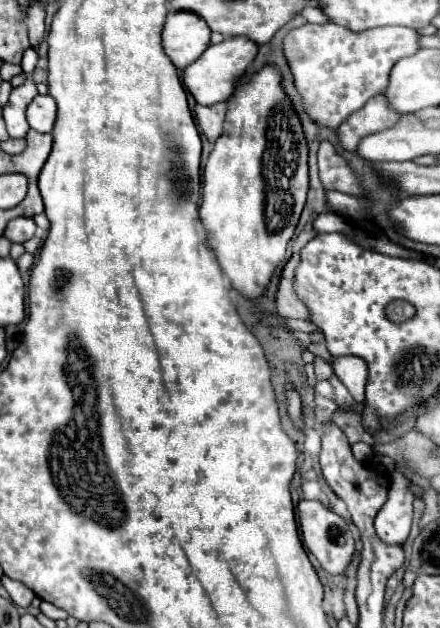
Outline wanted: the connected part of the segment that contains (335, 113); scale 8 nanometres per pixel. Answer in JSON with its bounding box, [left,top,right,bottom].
[284,23,420,127]

